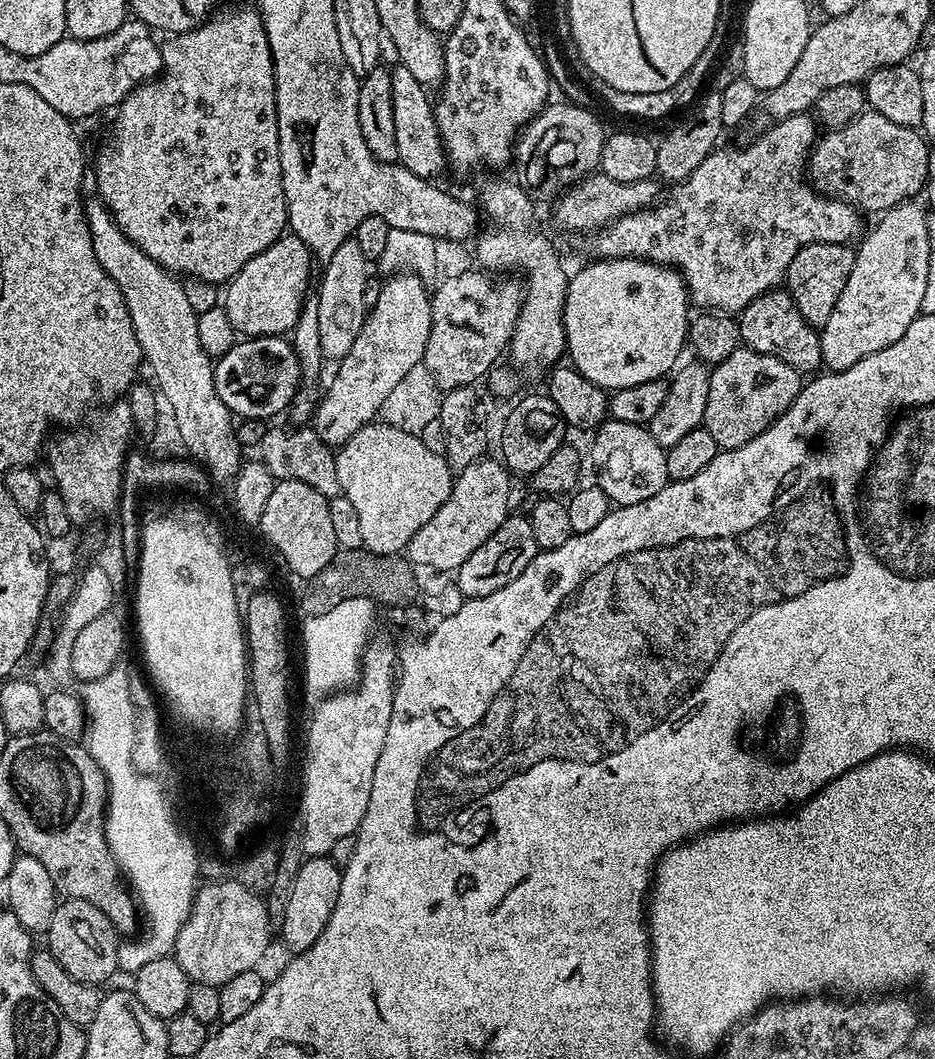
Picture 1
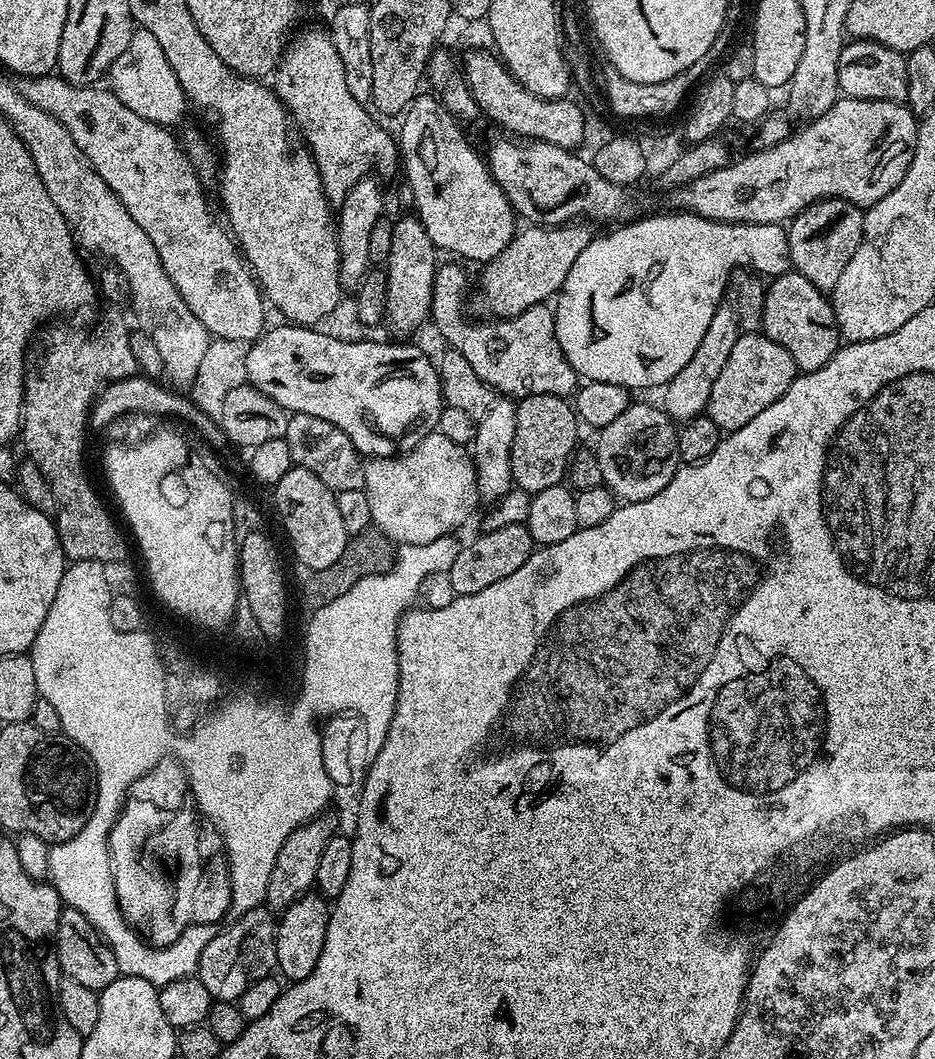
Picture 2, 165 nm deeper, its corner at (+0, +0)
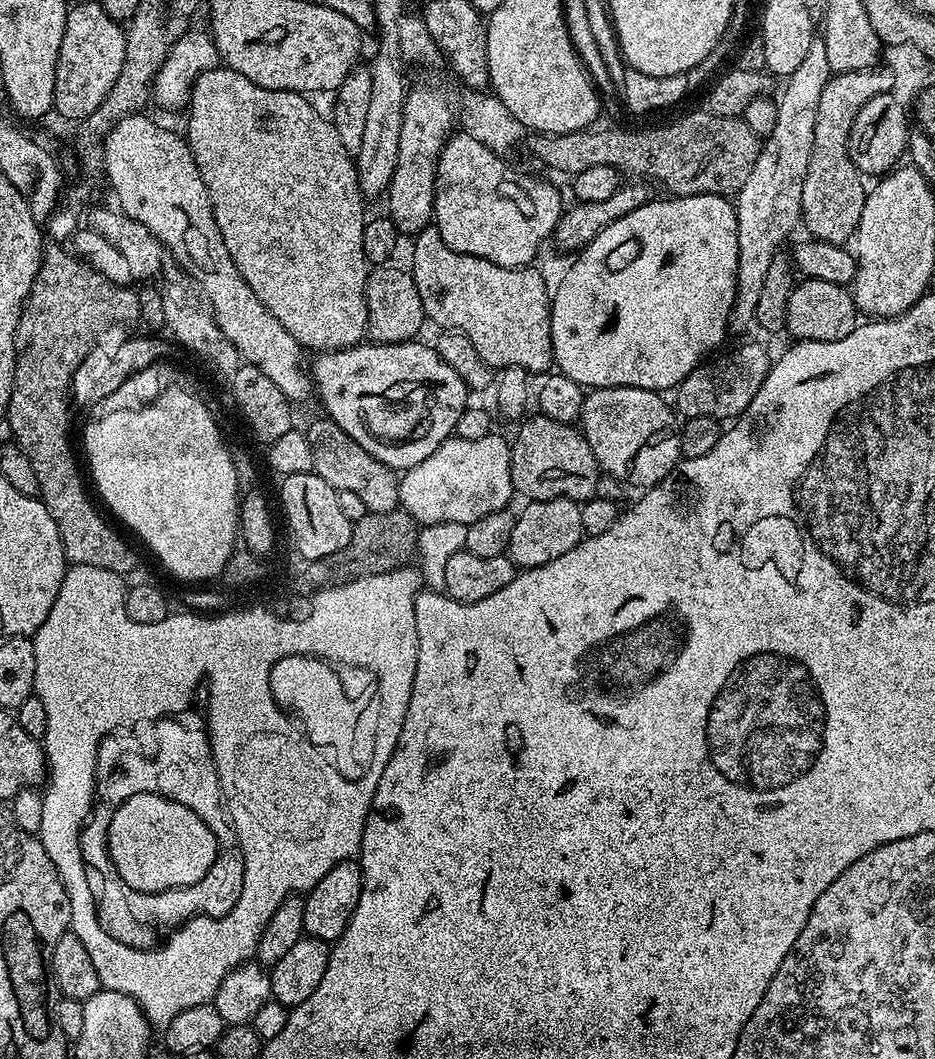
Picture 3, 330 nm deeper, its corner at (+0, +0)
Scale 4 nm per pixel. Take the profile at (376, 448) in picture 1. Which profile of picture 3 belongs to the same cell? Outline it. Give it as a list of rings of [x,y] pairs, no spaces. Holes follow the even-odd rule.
[[[496,434],[477,441],[453,435],[444,440],[426,462],[418,462],[418,466],[407,469],[399,477],[399,507],[409,512],[420,526],[446,522],[469,525],[478,522],[478,518],[486,518],[486,514],[505,511],[514,497],[511,461],[509,441]]]

